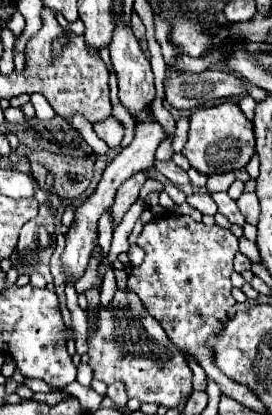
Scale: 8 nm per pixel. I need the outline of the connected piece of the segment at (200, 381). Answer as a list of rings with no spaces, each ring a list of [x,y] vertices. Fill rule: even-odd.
[[[187,357],[187,359],[189,359],[189,365],[193,369],[193,389],[203,391],[205,389],[205,373],[199,365],[195,365],[195,361],[191,361],[191,357]]]

